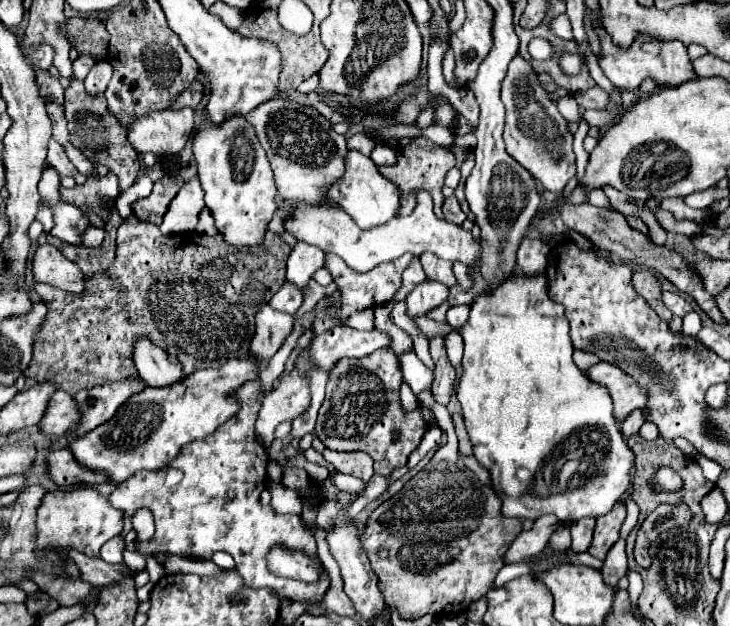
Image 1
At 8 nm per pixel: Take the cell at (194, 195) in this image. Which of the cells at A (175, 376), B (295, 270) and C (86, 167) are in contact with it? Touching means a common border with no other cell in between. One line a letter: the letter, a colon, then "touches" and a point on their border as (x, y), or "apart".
A: apart
B: apart
C: apart

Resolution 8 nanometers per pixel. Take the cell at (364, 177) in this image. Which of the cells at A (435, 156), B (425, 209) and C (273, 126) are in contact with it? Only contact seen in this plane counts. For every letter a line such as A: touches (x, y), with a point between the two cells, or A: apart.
A: touches (395, 185)
B: touches (355, 220)
C: touches (339, 178)

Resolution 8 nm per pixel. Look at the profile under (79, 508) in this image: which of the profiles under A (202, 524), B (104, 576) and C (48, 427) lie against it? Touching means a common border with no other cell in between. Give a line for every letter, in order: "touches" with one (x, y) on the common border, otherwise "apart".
A: touches (114, 507)
B: touches (81, 552)
C: apart

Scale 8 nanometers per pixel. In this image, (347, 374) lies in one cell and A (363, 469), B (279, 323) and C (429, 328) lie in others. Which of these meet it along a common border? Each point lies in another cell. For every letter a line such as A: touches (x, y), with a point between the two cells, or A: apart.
A: touches (354, 451)
B: apart
C: apart

